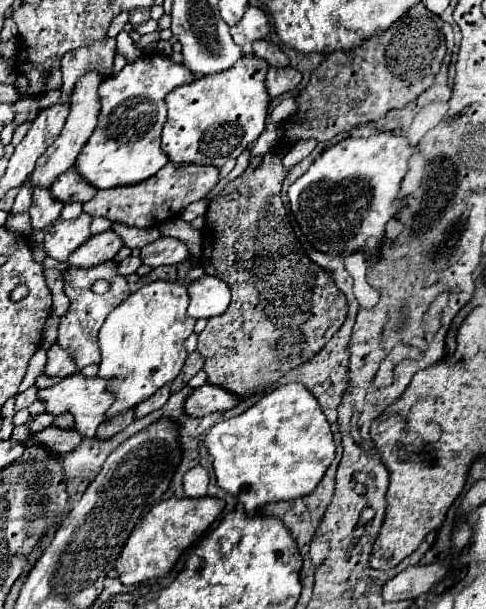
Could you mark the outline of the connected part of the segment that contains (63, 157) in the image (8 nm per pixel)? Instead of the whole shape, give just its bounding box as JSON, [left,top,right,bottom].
[30,73,102,189]

